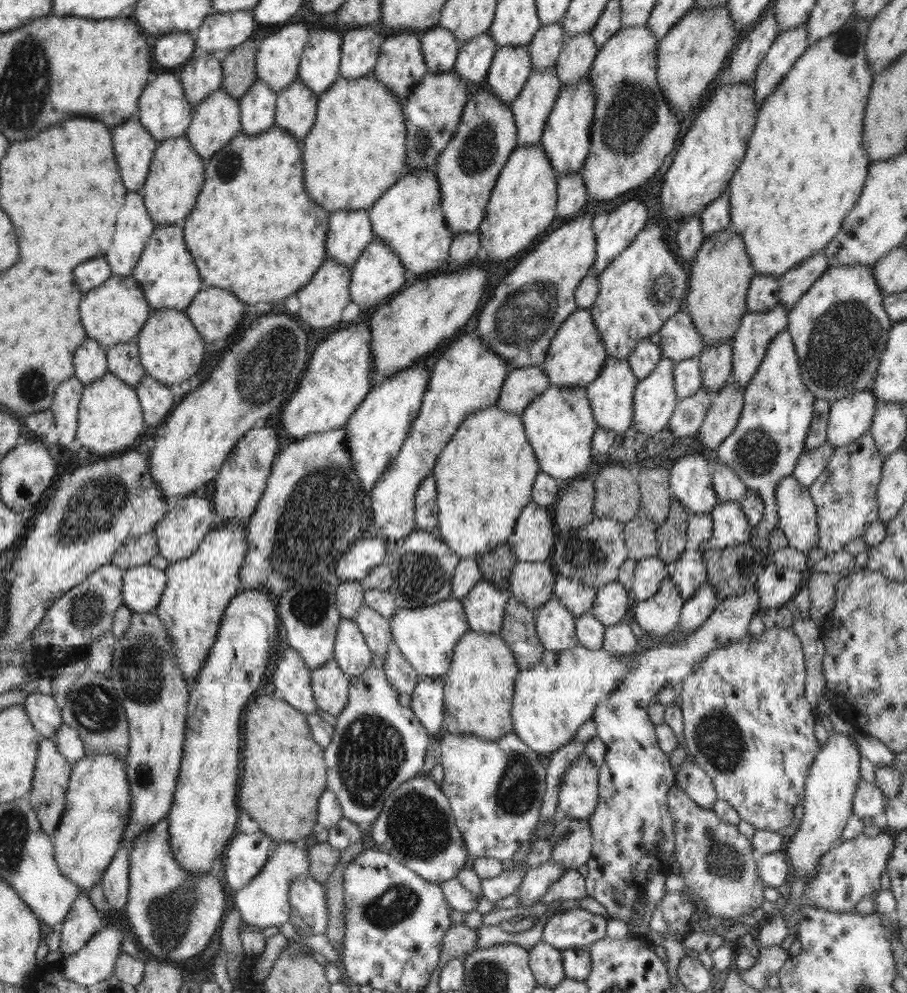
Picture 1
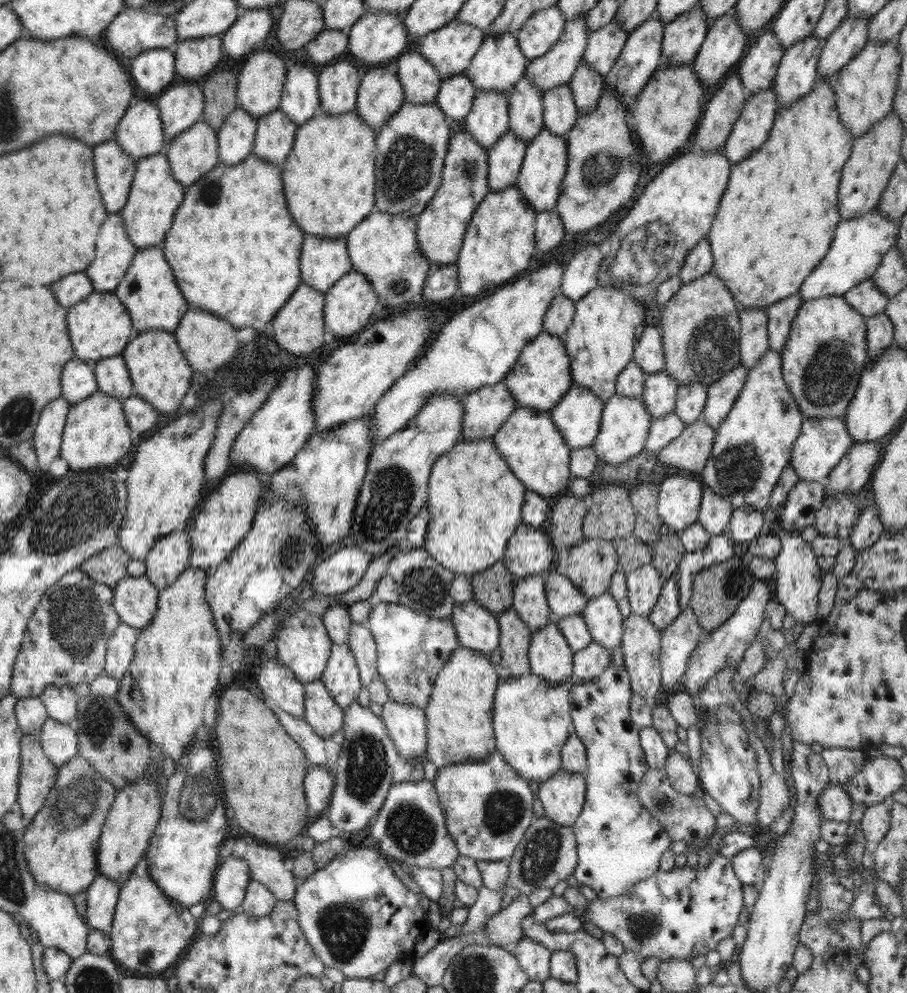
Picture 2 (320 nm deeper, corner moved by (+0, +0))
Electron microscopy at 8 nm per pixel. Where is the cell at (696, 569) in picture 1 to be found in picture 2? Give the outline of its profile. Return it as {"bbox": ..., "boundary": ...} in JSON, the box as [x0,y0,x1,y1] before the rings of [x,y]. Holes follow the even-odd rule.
{"bbox":[647,575,681,630],"boundary":[[[677,575],[664,579],[660,596],[647,616],[658,630],[664,630],[681,613],[679,605],[680,584]]]}

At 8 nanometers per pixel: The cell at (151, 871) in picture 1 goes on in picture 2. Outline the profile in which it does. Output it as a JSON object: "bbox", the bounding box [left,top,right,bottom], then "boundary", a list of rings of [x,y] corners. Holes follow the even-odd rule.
{"bbox":[106,858,197,976],"boundary":[[[142,858],[120,887],[117,905],[113,916],[111,931],[106,933],[111,941],[111,956],[115,962],[126,970],[137,970],[140,976],[150,972],[163,972],[176,962],[186,947],[193,942],[197,929],[197,919],[188,911],[189,908],[168,898],[162,889],[148,875],[148,859]]]}

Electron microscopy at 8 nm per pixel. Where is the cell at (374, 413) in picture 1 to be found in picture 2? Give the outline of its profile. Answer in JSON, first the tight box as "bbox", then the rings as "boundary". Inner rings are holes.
{"bbox":[270,415,376,549],"boundary":[[[363,415],[356,420],[341,424],[338,428],[312,433],[294,459],[273,473],[272,482],[270,482],[271,492],[281,496],[282,500],[303,506],[307,522],[321,548],[326,549],[327,546],[338,542],[340,538],[344,538],[348,532],[351,532],[356,499],[374,446],[376,445],[374,445],[373,432],[369,428],[369,418]]]}

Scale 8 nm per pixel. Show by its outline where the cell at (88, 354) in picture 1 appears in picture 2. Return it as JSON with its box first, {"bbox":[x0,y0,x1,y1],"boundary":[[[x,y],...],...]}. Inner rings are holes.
{"bbox":[61,356,98,405],"boundary":[[[76,356],[64,365],[61,384],[61,396],[71,405],[88,398],[98,389],[96,375],[84,361]]]}

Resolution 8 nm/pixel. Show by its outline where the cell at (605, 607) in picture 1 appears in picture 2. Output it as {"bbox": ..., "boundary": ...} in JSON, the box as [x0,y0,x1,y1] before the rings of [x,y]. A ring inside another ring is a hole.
{"bbox":[581,592,623,649],"boundary":[[[609,592],[589,599],[581,615],[591,637],[598,644],[608,649],[621,646],[623,616]]]}

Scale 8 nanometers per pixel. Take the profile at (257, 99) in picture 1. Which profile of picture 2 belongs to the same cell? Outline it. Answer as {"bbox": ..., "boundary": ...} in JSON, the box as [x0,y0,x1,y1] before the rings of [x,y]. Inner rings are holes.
{"bbox":[217,108,257,166],"boundary":[[[236,108],[217,131],[219,162],[232,166],[252,153],[257,120],[244,109]]]}

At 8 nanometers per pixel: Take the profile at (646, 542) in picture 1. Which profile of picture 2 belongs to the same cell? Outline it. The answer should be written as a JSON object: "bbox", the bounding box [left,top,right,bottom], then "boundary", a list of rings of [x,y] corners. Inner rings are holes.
{"bbox":[613,536,652,573],"boundary":[[[636,536],[617,539],[613,545],[618,555],[619,569],[624,573],[651,564],[652,548]]]}

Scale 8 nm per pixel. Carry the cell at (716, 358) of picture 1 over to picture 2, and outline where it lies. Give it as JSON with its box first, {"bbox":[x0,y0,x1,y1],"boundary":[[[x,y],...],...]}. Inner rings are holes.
{"bbox":[673,383,708,425],"boundary":[[[700,383],[679,386],[673,411],[684,424],[690,425],[701,418],[708,396],[708,387]]]}

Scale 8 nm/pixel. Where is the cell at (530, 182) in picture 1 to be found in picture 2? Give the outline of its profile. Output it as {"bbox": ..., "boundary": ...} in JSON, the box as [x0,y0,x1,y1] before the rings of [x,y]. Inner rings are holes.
{"bbox":[457,186,537,298],"boundary":[[[516,186],[498,192],[490,190],[476,207],[464,233],[457,261],[458,294],[466,298],[486,296],[526,270],[535,248],[537,212],[520,196]]]}

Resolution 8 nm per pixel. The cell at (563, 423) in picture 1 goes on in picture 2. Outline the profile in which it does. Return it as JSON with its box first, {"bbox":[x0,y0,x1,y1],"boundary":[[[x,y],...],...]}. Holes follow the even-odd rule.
{"bbox":[493,406,571,497],"boundary":[[[518,406],[498,429],[493,440],[506,464],[527,490],[544,497],[552,496],[571,481],[570,447],[558,432],[549,412],[538,412],[533,408]]]}

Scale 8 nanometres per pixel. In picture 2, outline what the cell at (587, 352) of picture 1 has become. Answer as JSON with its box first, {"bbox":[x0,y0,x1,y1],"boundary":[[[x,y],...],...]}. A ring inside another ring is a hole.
{"bbox":[504,331,574,412],"boundary":[[[543,331],[524,346],[523,352],[504,378],[508,390],[515,396],[516,406],[533,408],[538,412],[549,412],[574,385],[570,359],[563,338]]]}

